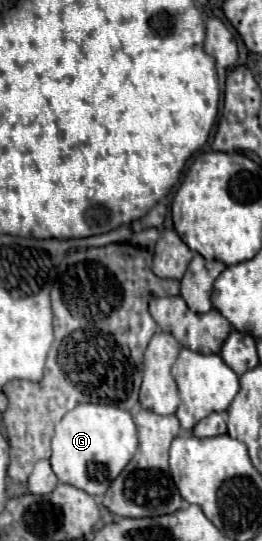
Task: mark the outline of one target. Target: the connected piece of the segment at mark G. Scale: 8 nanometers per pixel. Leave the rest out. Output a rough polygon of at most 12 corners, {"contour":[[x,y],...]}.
{"contour":[[77,404],[55,426],[59,482],[103,496],[137,450],[127,410]]}

